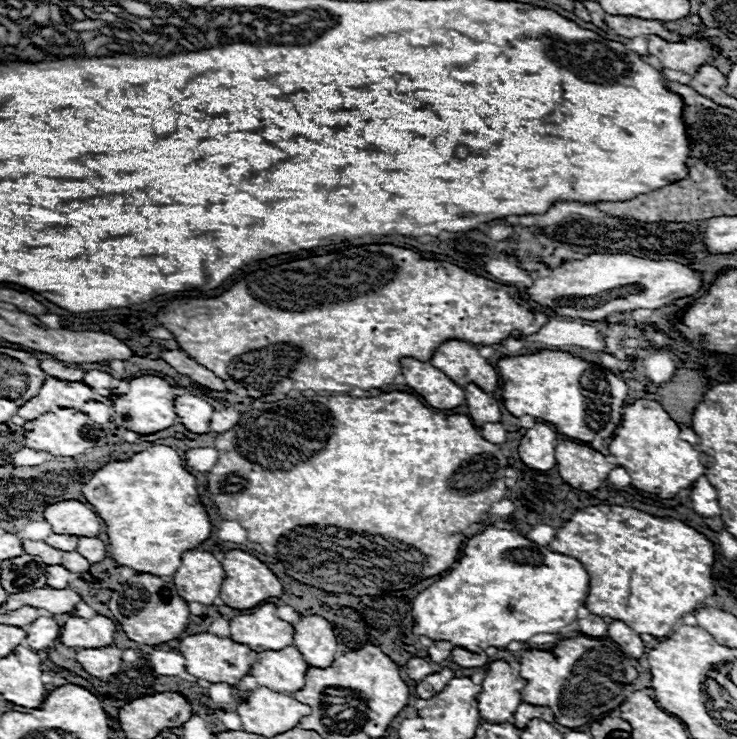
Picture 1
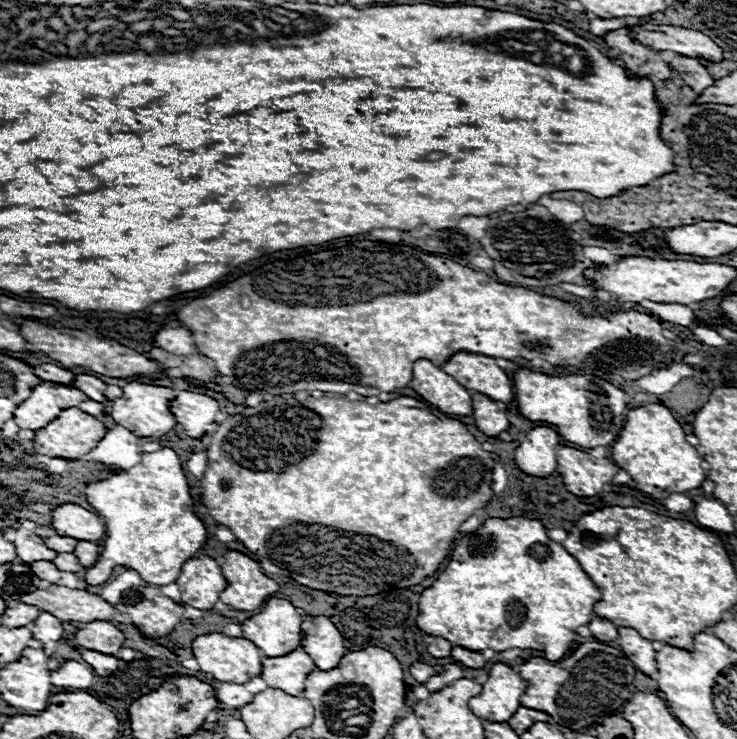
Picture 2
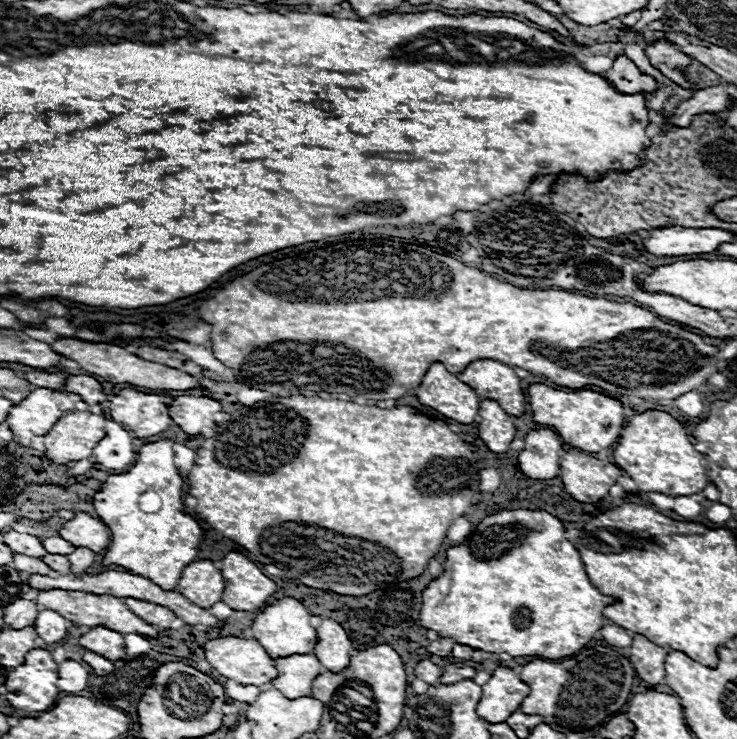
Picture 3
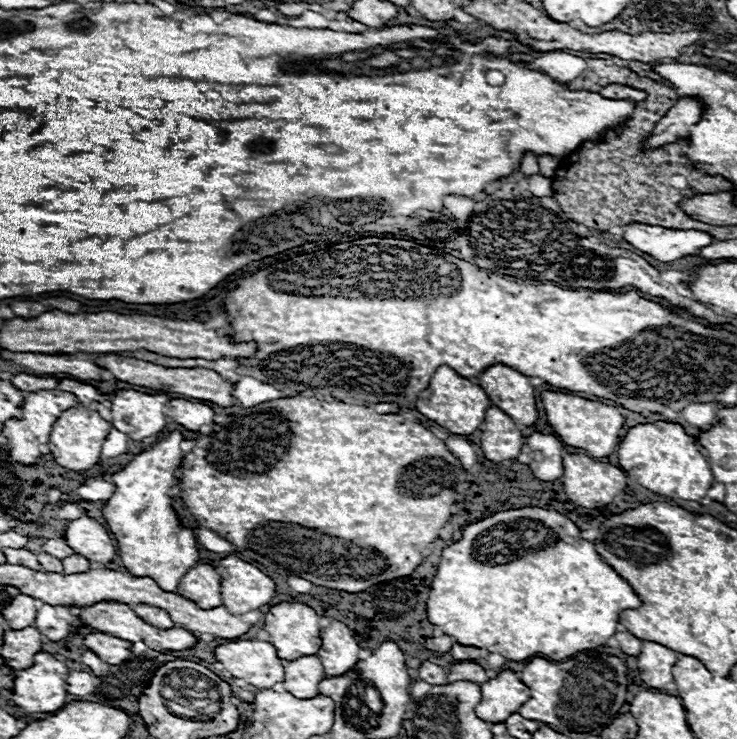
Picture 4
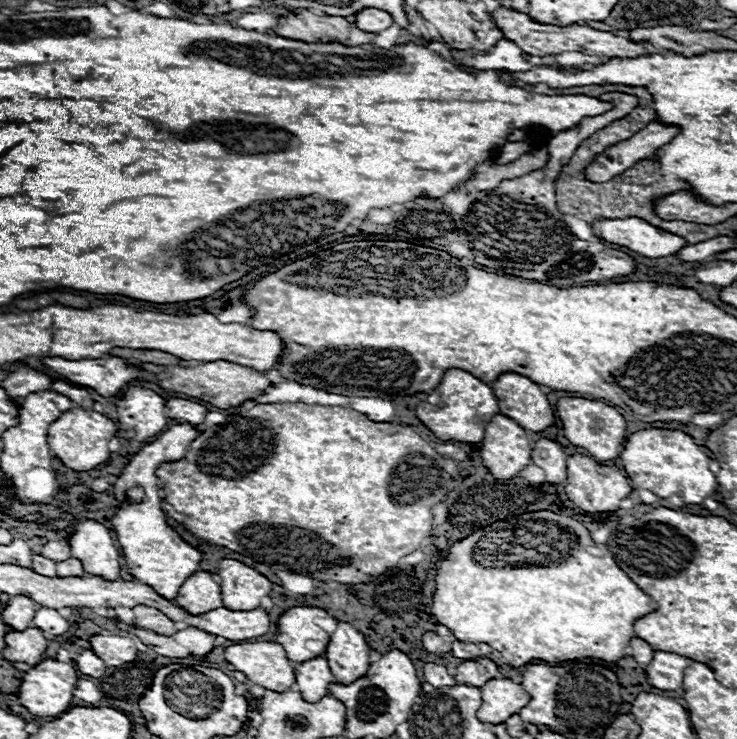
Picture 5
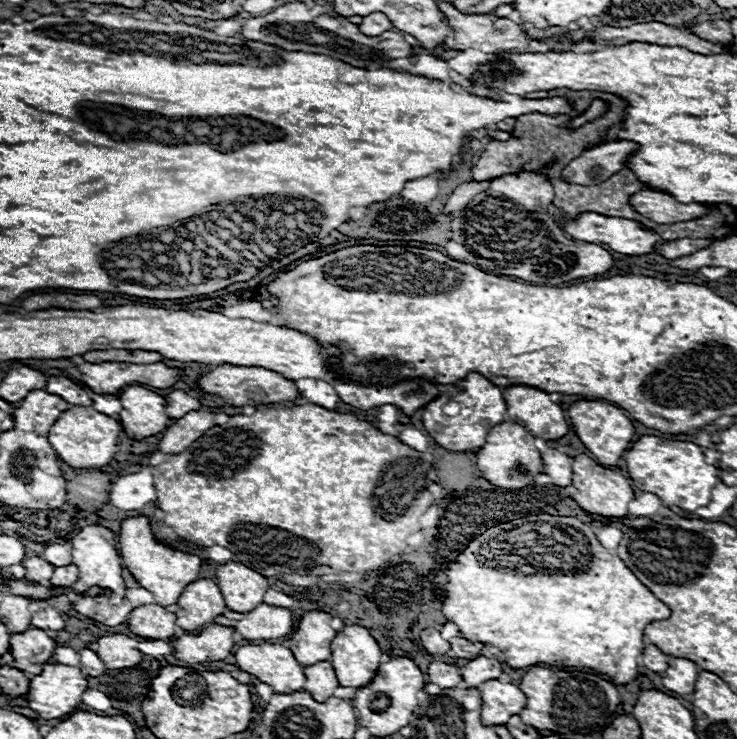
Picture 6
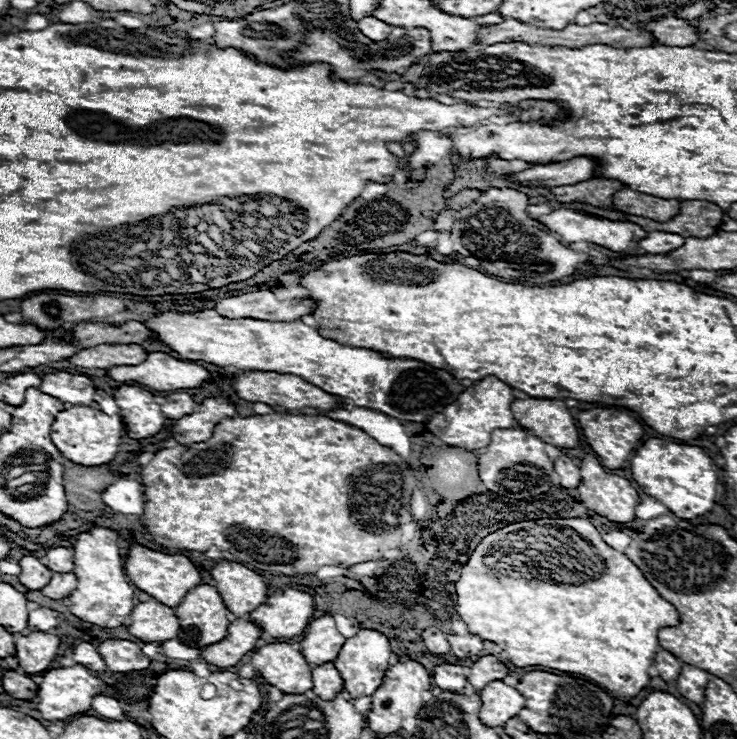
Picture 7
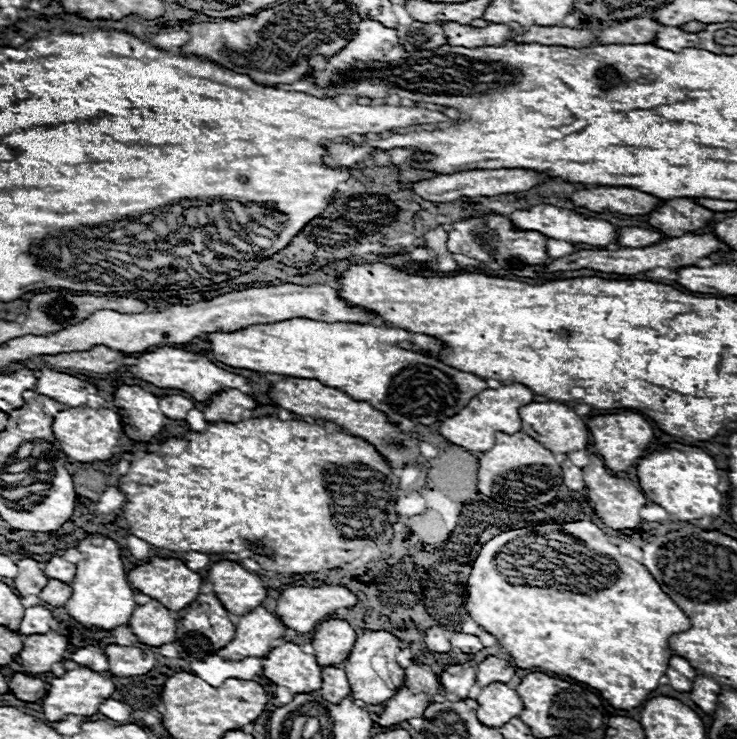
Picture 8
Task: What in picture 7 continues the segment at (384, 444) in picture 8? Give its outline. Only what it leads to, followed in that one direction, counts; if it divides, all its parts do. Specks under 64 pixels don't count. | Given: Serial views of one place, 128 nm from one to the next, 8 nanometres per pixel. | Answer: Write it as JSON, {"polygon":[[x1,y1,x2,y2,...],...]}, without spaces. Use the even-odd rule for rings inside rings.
{"polygon":[[250,372,250,374,236,374,234,376,234,390,242,400,248,402,264,402,268,406,282,406,288,410,302,410,302,408,316,408,316,410,334,410,342,406,342,398,336,394,328,394,318,386,300,380,290,374,278,372]]}

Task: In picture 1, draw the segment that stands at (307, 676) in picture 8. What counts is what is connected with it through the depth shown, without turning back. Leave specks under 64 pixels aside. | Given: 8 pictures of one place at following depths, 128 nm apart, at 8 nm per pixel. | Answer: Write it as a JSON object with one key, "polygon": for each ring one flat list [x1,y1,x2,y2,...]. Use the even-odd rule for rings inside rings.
{"polygon":[[192,634,180,640,180,652,186,658,186,672,196,676,198,680,210,682,224,682,234,686,242,676,250,674,252,670,252,650,246,644,238,644,230,638,220,638,214,634]]}

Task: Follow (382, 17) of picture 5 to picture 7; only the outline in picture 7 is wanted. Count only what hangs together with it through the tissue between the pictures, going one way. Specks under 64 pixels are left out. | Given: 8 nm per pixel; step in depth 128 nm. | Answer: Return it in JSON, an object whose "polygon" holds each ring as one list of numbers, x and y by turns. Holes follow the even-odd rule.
{"polygon":[[366,16,360,20,360,28,362,28,362,34,368,36,370,40,378,42,378,40,386,40,386,36,390,36,390,30,392,26,374,18,374,16]]}

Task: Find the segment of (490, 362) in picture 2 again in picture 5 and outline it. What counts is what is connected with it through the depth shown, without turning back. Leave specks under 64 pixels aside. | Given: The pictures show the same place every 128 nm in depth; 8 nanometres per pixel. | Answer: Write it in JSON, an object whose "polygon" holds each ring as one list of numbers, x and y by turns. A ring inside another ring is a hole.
{"polygon":[[502,374,492,382,492,390,498,398,500,412,518,422,524,430,544,432,554,424,556,416,546,394,526,376]]}

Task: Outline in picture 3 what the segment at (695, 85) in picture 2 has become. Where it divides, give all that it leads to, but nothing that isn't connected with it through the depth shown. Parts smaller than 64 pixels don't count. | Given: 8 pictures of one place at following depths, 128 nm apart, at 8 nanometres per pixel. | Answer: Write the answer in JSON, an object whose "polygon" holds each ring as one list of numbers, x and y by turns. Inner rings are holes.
{"polygon":[[658,40,658,42,648,42,648,46,644,48,650,64,656,68,656,70,662,70,664,66,666,68,672,68,672,80,680,86,686,86,690,88,690,84,686,82,684,74,680,72,680,68,688,66,690,64,690,58,686,54,682,54,672,42,668,40]]}

